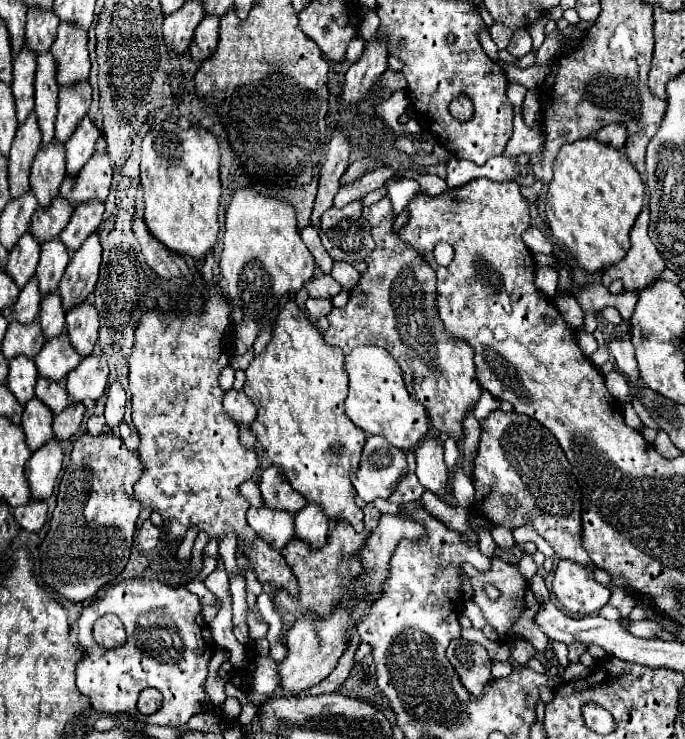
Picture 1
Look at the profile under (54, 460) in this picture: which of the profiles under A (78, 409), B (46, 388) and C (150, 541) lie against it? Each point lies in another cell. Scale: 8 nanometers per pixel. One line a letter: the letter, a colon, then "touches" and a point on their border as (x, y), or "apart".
A: touches (59, 439)
B: apart
C: apart

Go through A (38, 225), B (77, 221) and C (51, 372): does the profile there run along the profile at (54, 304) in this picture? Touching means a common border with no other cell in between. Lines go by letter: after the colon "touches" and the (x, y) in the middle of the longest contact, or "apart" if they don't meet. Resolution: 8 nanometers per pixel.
A: apart
B: apart
C: touches (57, 335)

